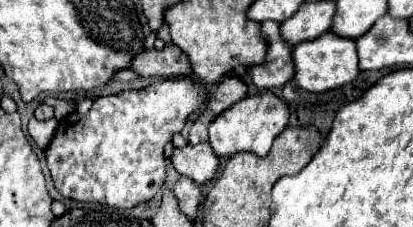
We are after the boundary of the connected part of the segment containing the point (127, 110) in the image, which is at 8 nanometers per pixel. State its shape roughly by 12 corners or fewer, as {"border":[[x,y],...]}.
{"border":[[180,76],[96,98],[46,148],[56,190],[122,210],[206,102]]}

